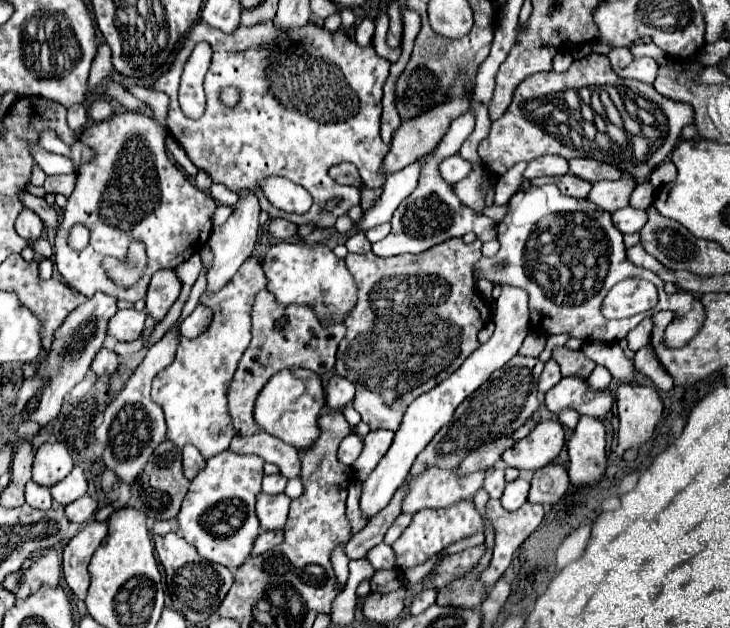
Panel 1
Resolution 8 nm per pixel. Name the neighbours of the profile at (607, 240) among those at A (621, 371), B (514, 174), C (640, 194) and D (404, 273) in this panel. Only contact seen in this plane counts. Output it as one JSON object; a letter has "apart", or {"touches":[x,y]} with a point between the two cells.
{"A":{"touches":[601,341]},"B":{"touches":[513,195]},"C":"apart","D":{"touches":[473,267]}}

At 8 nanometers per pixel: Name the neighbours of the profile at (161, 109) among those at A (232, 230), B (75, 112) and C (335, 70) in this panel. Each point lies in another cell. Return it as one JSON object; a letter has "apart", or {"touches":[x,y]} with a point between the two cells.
{"A":"apart","B":"apart","C":{"touches":[167,105]}}

